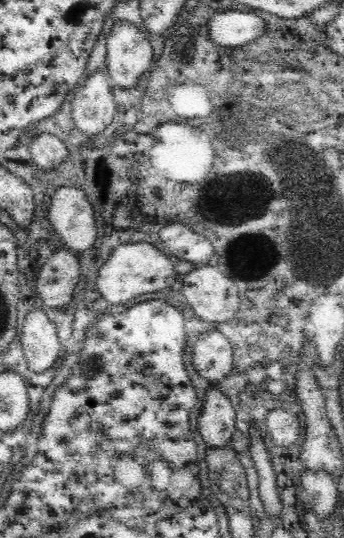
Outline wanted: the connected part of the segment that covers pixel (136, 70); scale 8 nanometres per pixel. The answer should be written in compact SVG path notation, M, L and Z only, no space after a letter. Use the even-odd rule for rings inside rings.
M117 23L107 37L106 67L116 89L132 89L155 63L150 41L133 23Z

